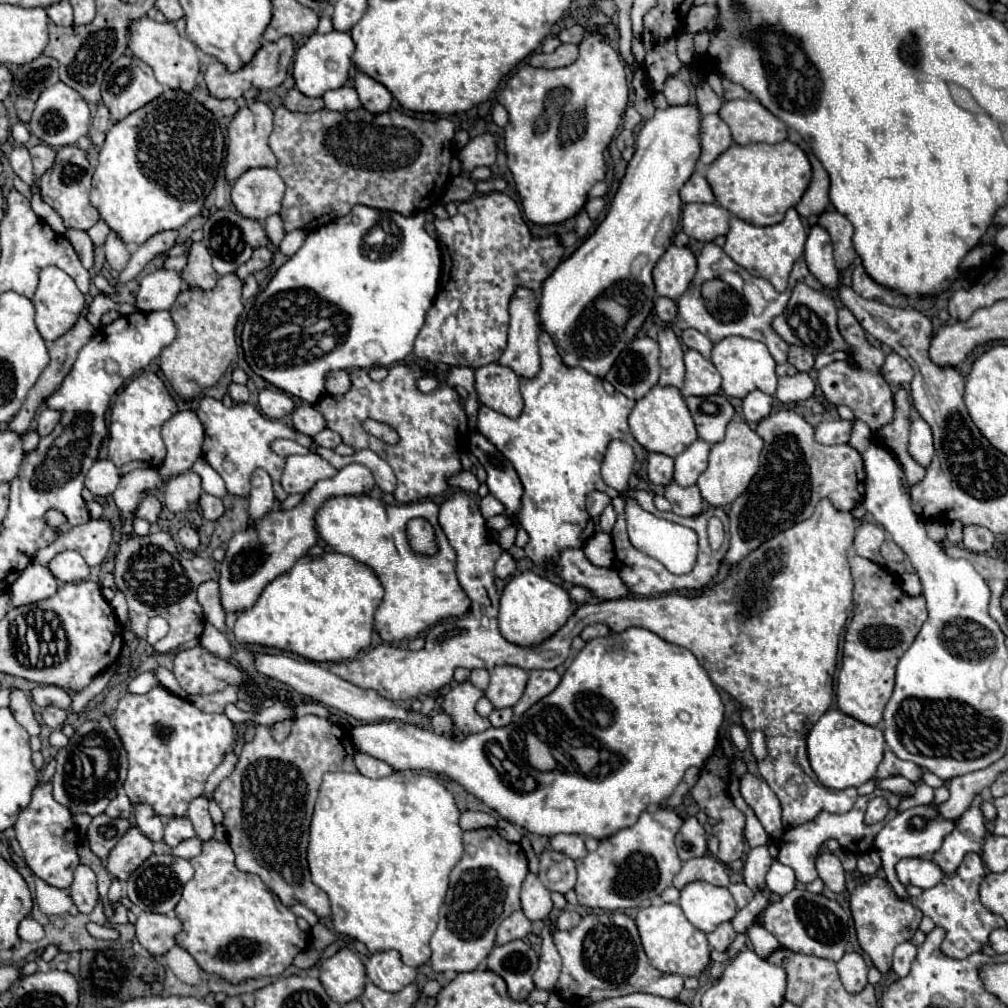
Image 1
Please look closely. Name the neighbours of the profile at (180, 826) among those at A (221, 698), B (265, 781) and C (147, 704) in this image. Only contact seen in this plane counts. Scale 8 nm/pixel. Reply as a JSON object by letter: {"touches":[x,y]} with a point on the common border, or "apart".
{"A":"apart","B":"apart","C":{"touches":[177,816]}}

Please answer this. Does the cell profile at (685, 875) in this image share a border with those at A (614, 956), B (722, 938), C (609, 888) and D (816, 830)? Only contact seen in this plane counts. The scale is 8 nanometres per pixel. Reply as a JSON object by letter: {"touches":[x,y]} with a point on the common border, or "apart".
{"A":"apart","B":"apart","C":{"touches":[676,873]},"D":"apart"}

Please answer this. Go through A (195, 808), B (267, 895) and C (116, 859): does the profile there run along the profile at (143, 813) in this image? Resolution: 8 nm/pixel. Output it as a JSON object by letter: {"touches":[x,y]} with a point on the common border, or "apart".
{"A":"apart","B":"apart","C":{"touches":[145,834]}}

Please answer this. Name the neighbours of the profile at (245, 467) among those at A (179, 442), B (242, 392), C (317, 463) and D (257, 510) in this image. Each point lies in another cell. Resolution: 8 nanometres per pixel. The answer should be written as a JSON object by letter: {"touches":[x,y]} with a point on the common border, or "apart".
{"A":{"touches":[204,433]},"B":{"touches":[242,402]},"C":{"touches":[280,477]},"D":{"touches":[268,474]}}

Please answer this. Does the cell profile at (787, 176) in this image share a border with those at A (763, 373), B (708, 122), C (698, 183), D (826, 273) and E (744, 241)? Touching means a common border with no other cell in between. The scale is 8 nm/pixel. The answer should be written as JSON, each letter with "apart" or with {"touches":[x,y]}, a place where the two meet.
{"A":"apart","B":{"touches":[718,156]},"C":{"touches":[710,187]},"D":"apart","E":{"touches":[762,225]}}

